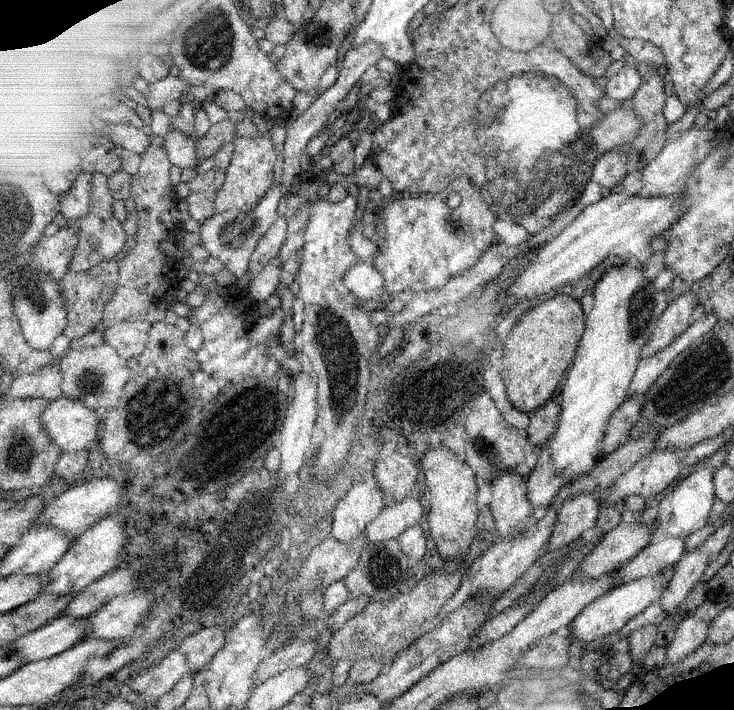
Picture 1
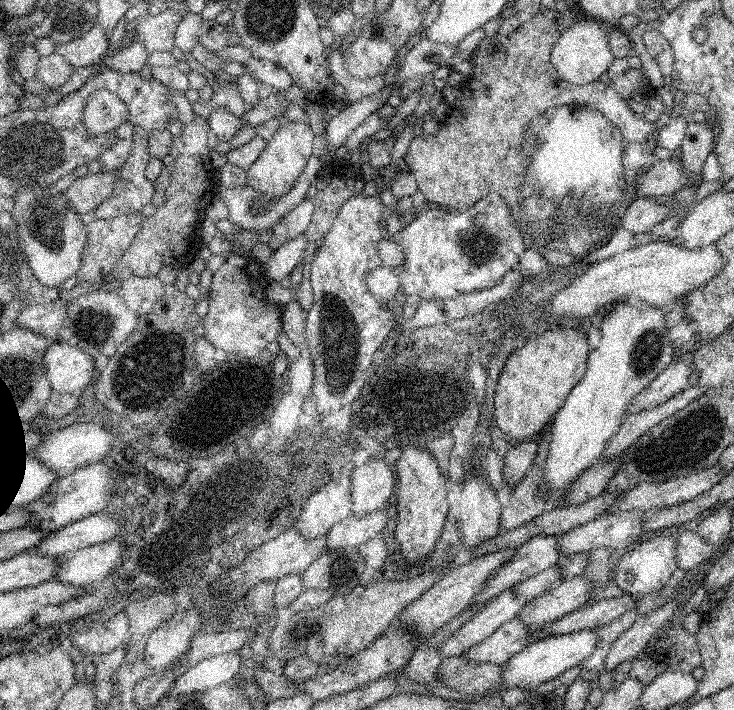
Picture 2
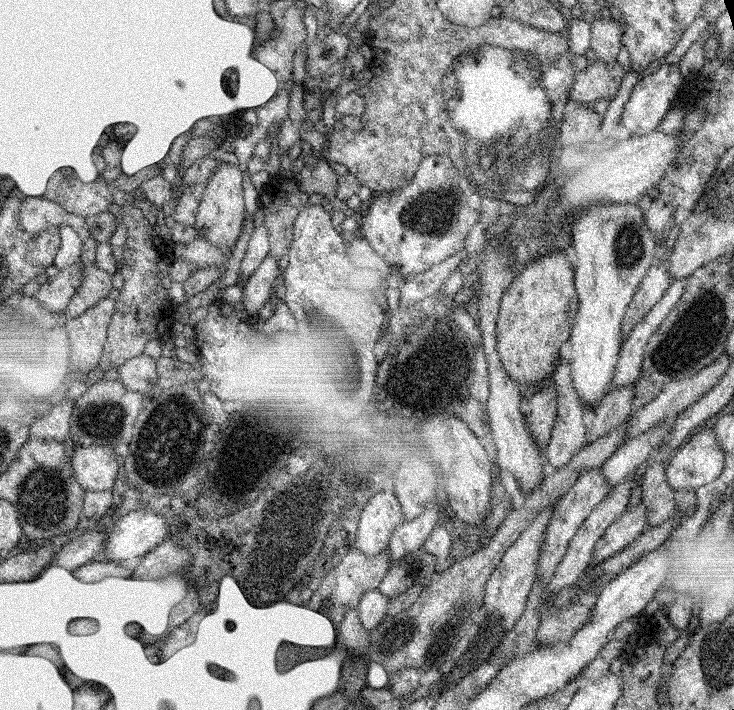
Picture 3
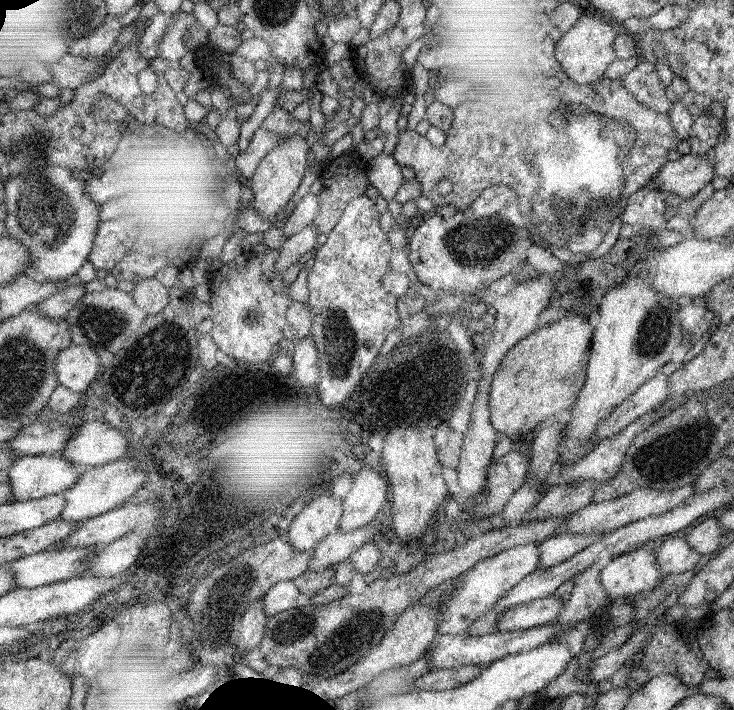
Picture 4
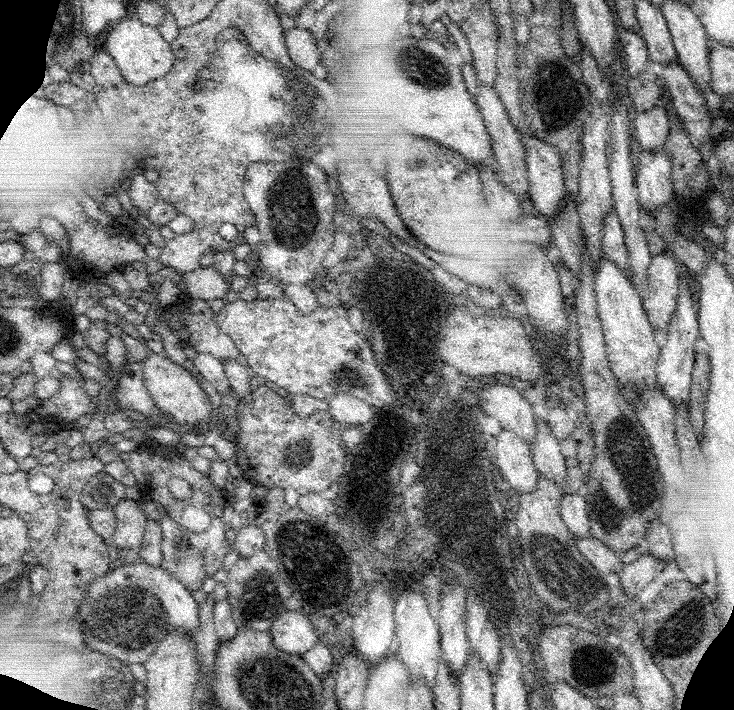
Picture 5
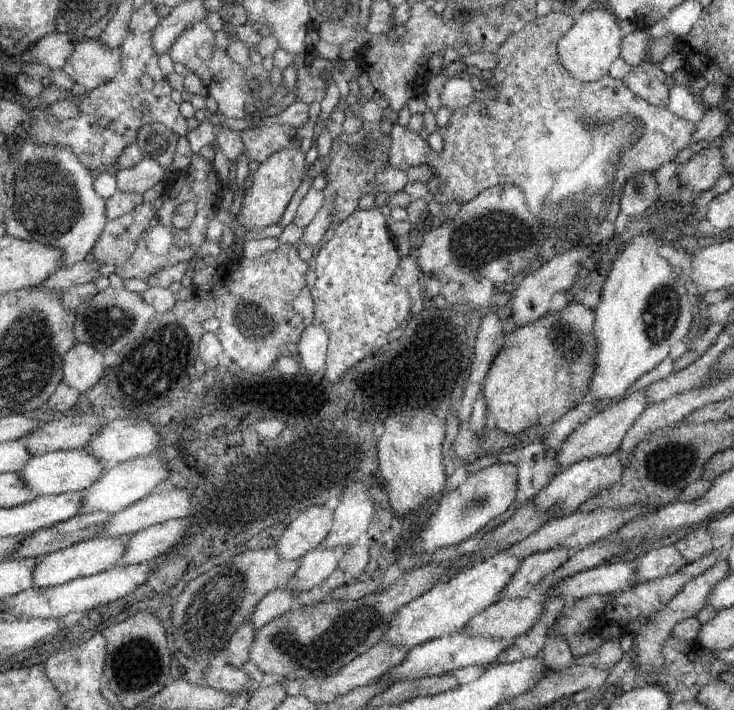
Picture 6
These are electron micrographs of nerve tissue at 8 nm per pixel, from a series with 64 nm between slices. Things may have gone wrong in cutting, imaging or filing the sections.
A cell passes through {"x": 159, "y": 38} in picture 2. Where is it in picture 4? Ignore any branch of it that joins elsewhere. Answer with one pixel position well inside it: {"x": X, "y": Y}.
{"x": 172, "y": 48}

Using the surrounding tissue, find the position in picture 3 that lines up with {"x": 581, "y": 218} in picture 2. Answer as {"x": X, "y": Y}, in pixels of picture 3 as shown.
{"x": 521, "y": 153}

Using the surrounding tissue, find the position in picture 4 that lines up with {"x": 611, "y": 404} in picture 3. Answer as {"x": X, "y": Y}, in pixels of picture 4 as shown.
{"x": 579, "y": 485}

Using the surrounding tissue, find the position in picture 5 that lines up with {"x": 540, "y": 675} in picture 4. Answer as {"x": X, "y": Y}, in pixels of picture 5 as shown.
{"x": 724, "y": 285}

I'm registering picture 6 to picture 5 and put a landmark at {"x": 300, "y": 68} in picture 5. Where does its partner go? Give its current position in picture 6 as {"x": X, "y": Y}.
{"x": 621, "y": 206}

